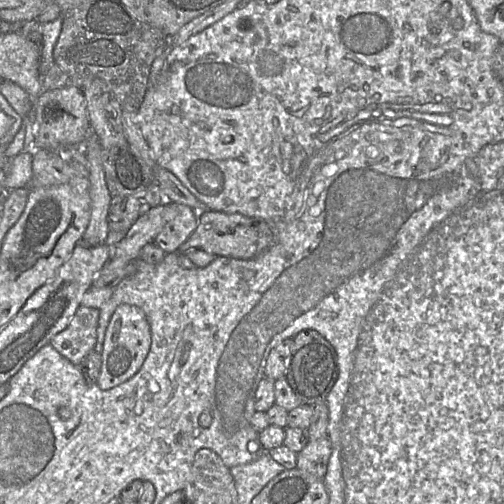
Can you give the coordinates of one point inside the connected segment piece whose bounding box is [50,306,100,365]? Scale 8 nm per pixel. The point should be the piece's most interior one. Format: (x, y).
(79, 338)

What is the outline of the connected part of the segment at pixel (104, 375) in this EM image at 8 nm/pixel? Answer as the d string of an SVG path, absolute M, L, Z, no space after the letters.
M121 304L114 311L107 326L101 353L102 364L96 380L102 390L112 389L133 377L143 365L151 346L151 332L147 317L139 307Z

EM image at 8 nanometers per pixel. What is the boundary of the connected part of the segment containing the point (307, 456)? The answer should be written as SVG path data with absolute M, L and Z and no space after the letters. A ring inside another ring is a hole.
M328 435L317 440L309 440L297 454L296 468L322 479L327 472L331 454L332 443Z

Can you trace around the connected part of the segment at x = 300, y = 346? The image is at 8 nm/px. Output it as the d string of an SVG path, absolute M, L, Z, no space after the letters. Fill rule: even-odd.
M303 330L293 338L285 378L302 404L309 406L325 401L339 373L332 346L315 330Z

